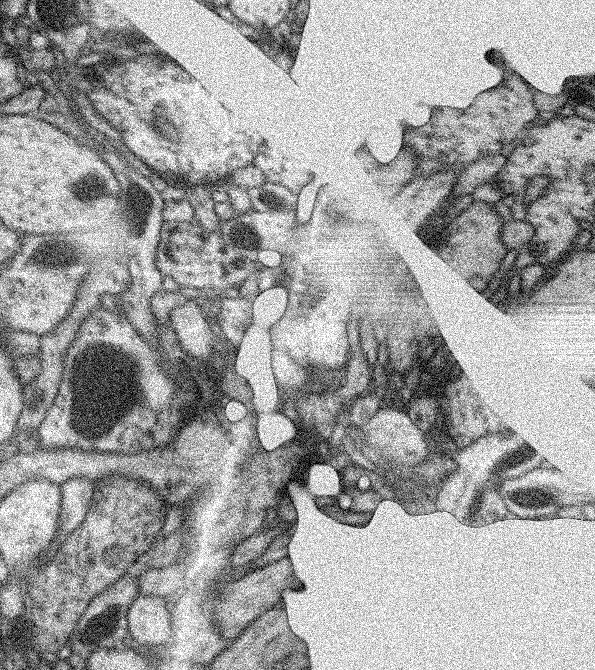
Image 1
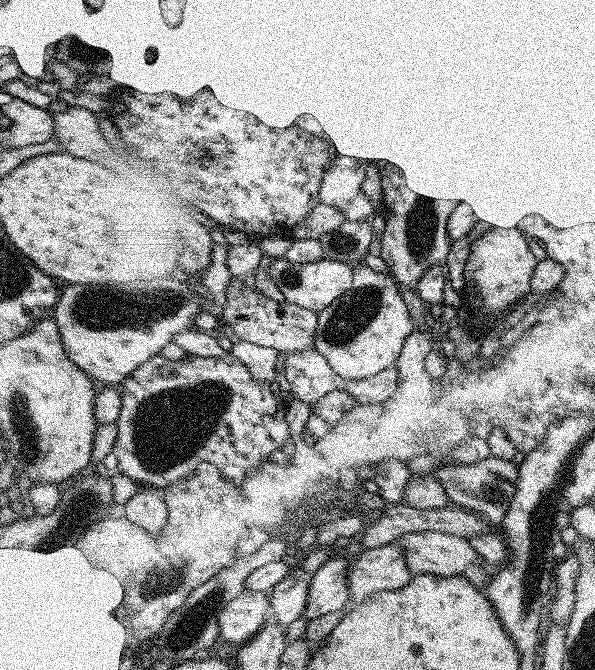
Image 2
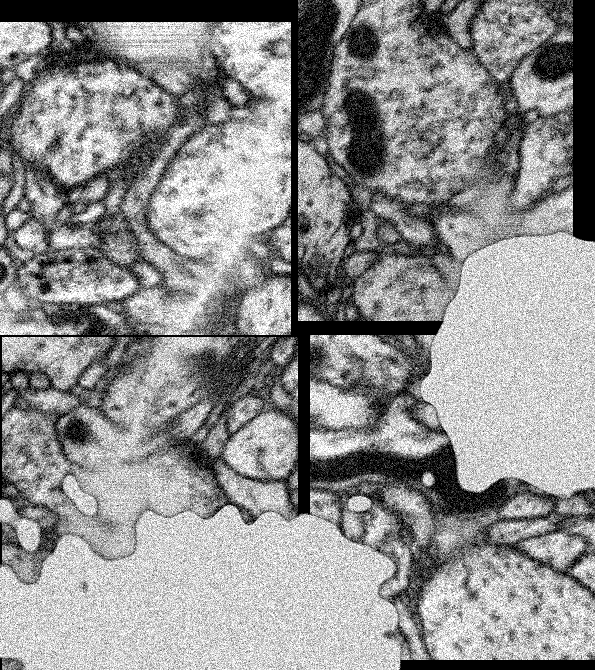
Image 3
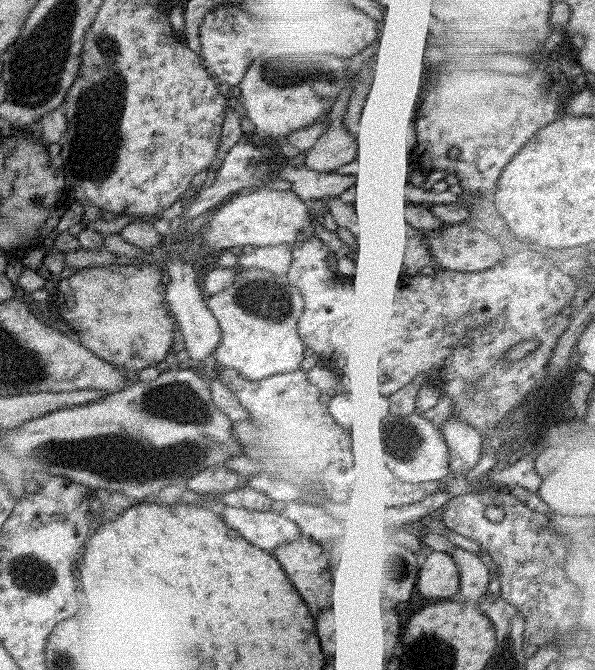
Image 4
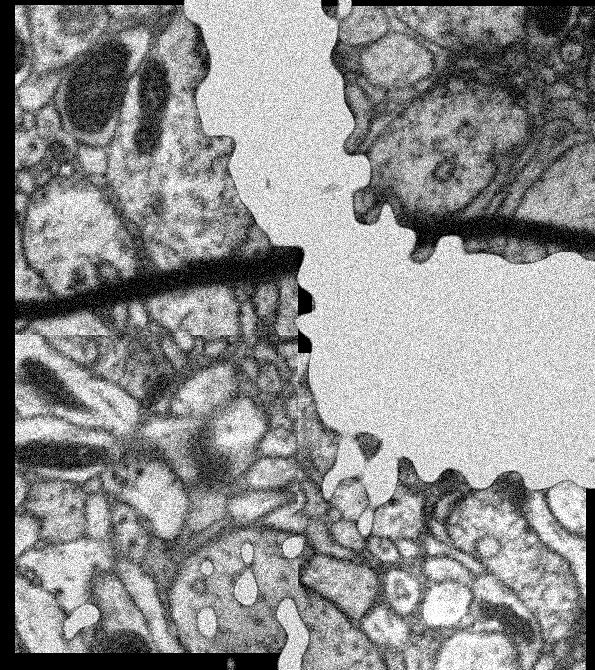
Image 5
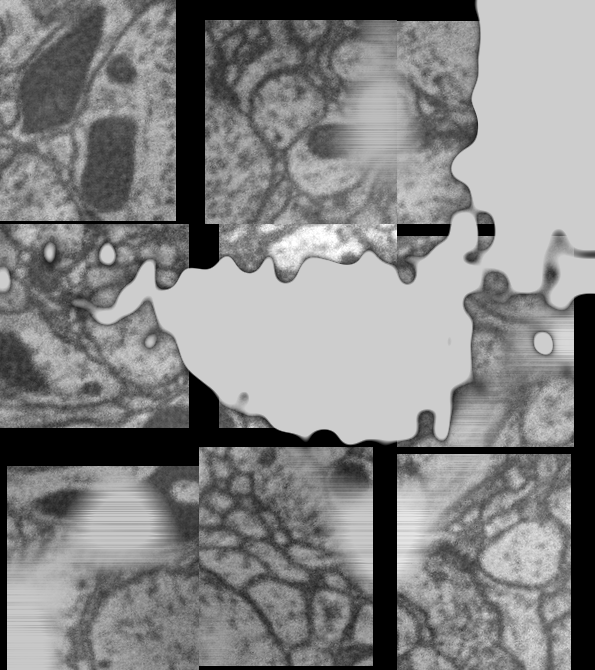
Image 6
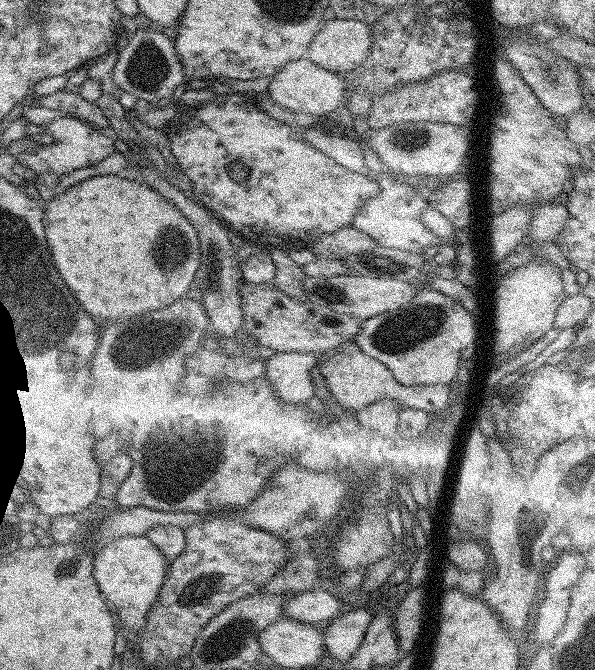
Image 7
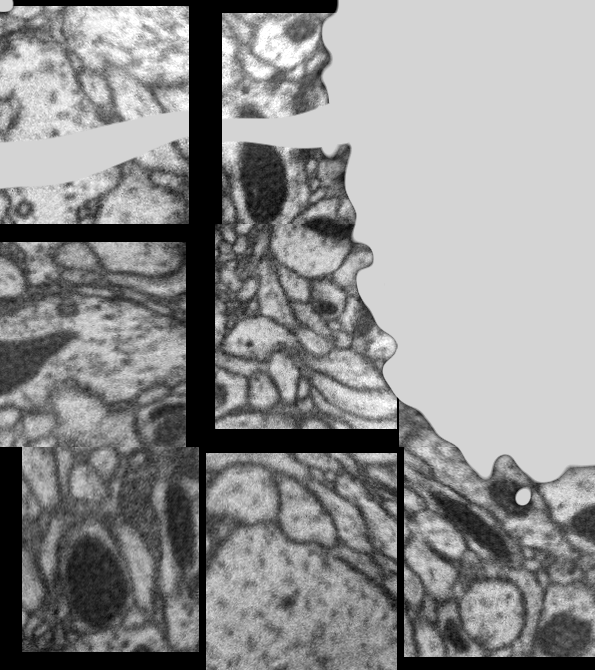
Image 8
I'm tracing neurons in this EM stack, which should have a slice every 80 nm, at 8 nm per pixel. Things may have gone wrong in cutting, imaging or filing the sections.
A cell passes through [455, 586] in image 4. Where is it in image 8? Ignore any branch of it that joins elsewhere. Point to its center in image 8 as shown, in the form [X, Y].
[440, 534]

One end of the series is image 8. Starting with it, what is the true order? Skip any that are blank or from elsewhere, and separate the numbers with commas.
8, 2, 7, 1, 5, 3, 6, 4

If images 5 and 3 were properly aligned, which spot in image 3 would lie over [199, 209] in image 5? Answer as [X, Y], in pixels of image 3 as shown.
[412, 147]

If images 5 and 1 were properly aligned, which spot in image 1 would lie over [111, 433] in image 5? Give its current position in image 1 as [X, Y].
[490, 476]

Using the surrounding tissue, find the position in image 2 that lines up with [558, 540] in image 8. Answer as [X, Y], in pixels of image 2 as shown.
[128, 620]

